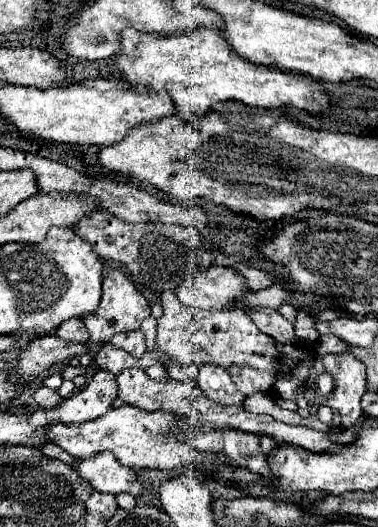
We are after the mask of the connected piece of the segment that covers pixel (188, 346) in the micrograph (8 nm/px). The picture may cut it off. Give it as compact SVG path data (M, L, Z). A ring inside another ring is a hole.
M166 291L162 293L164 317L158 319L158 353L166 353L174 365L220 365L224 367L234 385L244 393L252 395L264 391L274 397L296 399L296 391L304 387L306 375L312 367L314 353L304 345L280 345L254 325L252 319L240 311L206 311L194 309L180 303L180 299Z

